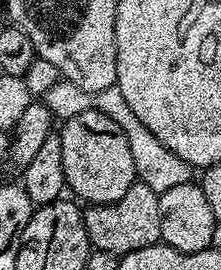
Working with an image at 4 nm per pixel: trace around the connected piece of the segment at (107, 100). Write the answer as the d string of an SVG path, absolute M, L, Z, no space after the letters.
M61 78L55 80L55 84L47 90L44 96L44 102L48 110L52 110L55 121L65 122L68 118L76 118L76 114L85 112L99 112L105 114L107 118L112 118L112 122L116 122L116 126L120 126L120 130L124 130L128 138L128 146L132 150L132 162L136 165L137 183L148 186L148 190L161 194L176 186L191 183L195 179L195 169L191 168L188 162L184 162L180 154L172 154L172 150L168 150L168 146L164 146L164 142L160 142L160 138L156 138L156 134L152 134L152 130L148 130L148 126L144 126L140 118L136 118L132 106L128 106L124 94L120 94L116 86L108 90L89 92L80 90L80 86L76 86L70 80Z

